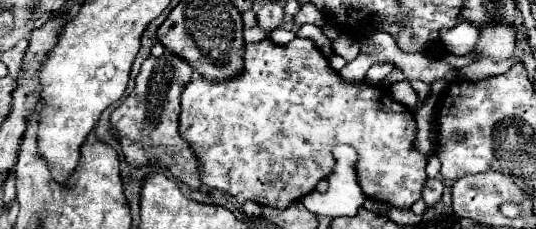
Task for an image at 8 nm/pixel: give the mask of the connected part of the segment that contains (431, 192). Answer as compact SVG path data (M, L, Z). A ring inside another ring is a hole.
M427 177L427 183L425 183L425 187L423 187L423 201L431 207L433 203L437 203L439 199L441 199L441 195L443 195L443 183L441 183L441 179L439 177L435 177L435 179L429 179Z

